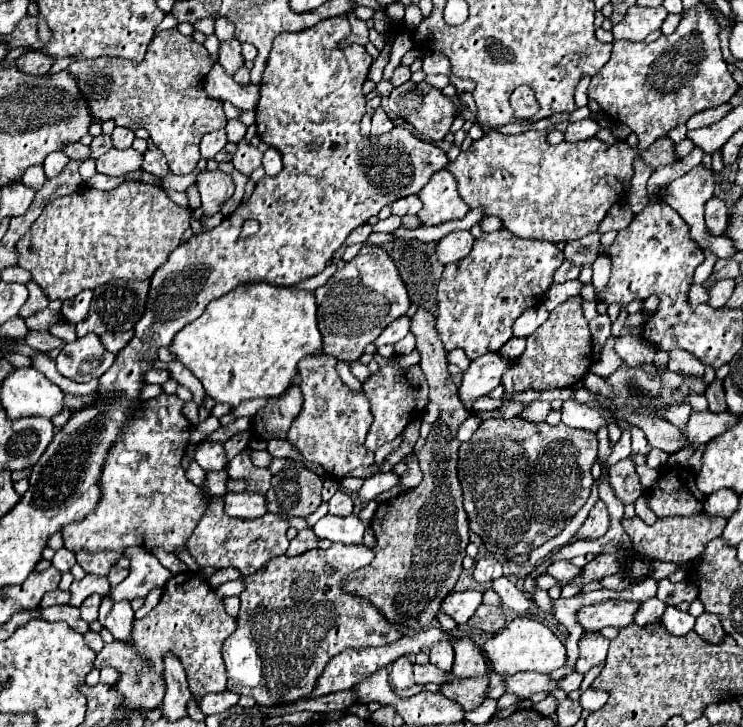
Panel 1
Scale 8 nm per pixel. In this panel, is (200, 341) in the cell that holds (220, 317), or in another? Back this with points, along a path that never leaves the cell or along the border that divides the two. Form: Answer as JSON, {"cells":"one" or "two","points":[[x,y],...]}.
{"cells":"one","points":[[209,330]]}

